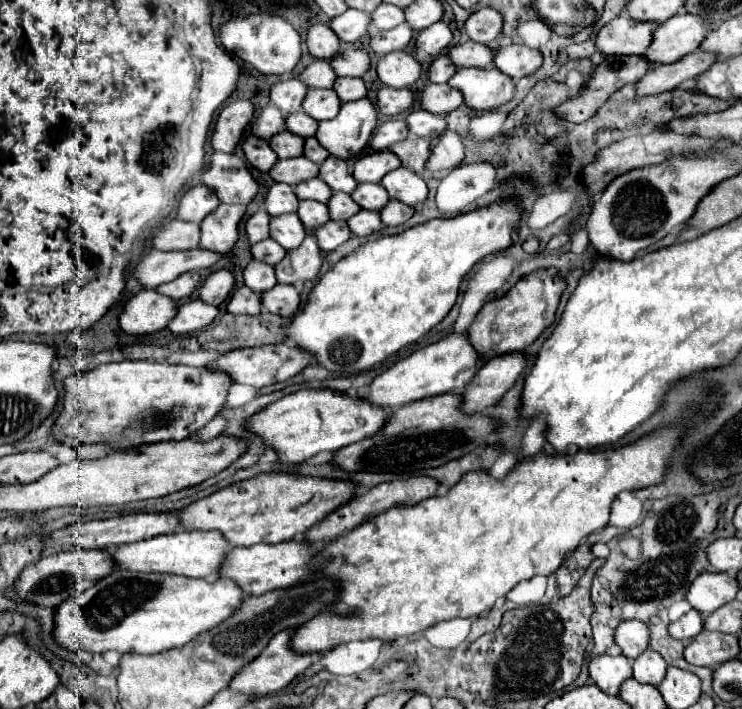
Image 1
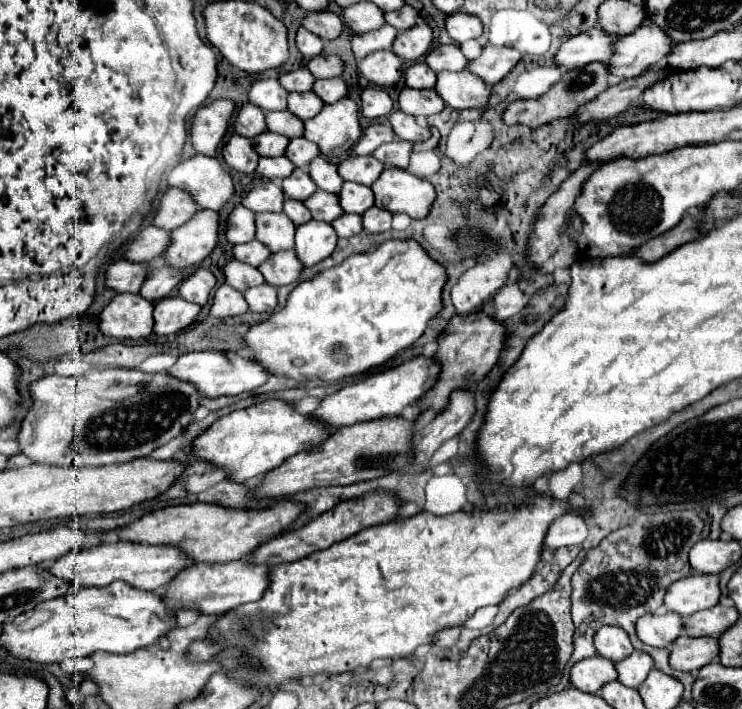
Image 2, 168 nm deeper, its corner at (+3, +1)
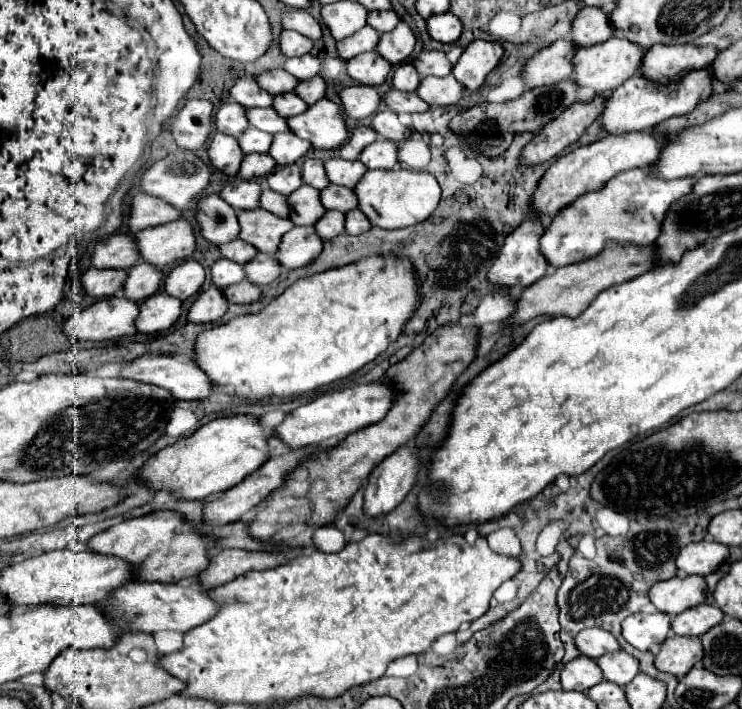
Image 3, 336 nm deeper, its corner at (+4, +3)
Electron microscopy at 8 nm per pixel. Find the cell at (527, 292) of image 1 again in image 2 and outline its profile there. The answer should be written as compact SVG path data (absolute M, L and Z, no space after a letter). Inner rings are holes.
M470 313L470 315L456 315L448 323L448 333L444 331L438 337L438 351L434 355L436 361L442 363L442 373L438 383L426 393L426 403L422 405L422 411L426 409L436 409L442 411L448 403L448 395L458 389L458 387L472 387L478 381L486 377L486 373L496 365L500 353L506 347L506 337L508 337L508 327L504 321L494 319L492 315L486 313Z

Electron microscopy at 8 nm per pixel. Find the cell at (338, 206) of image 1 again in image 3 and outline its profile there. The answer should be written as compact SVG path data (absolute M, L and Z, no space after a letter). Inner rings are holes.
M301 185L287 197L287 201L291 209L289 219L295 225L313 225L325 213L319 201L319 191L309 185Z

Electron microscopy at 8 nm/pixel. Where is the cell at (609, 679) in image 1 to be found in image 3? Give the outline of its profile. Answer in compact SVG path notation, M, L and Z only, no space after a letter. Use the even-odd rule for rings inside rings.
M583 655L569 661L561 671L563 691L587 691L601 681L603 681L603 675L597 663Z

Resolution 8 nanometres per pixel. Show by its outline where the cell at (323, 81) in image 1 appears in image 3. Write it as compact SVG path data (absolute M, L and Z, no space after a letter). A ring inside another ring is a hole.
M273 69L273 71L263 71L255 77L255 81L261 85L261 89L265 89L271 95L279 95L279 93L287 93L293 91L295 85L299 83L293 75L289 75L287 71L281 69Z

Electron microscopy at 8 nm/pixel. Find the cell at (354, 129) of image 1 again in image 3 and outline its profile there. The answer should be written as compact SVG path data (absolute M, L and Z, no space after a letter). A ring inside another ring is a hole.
M321 99L309 105L305 113L289 117L287 127L315 149L339 149L349 137L339 107L329 99Z

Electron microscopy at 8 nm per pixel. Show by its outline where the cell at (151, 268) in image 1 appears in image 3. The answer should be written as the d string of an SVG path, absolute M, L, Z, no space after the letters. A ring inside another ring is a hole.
M87 269L79 277L79 285L89 297L113 297L123 289L125 271L121 269Z

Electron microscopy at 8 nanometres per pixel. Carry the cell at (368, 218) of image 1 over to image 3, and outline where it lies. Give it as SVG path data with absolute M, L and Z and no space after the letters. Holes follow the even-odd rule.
M325 211L325 215L315 223L315 229L323 241L333 239L345 231L345 215L337 211Z

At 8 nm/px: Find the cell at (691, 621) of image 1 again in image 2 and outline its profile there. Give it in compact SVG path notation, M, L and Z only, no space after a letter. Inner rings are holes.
M674 613L666 615L644 615L636 623L638 639L652 647L668 647L674 639L678 639L682 631L682 617Z

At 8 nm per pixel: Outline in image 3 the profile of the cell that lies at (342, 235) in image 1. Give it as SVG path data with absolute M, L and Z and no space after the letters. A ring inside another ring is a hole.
M293 227L281 239L277 261L285 269L297 269L311 263L323 249L323 239L315 233L315 227Z

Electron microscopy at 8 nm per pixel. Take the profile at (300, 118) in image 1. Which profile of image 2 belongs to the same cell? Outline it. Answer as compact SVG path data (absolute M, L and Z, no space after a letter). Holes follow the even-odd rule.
M272 111L266 113L266 125L270 131L286 135L288 139L292 137L302 137L302 127L304 123L290 111Z

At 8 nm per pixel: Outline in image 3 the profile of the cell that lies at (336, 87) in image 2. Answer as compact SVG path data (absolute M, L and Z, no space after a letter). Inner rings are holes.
M317 75L317 77L311 77L309 81L299 81L295 93L297 93L307 105L313 105L315 101L319 101L319 99L325 97L325 81L323 81L319 75Z

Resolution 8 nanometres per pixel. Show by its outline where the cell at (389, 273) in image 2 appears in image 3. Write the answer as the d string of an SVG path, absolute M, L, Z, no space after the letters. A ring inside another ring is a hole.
M367 257L295 281L257 315L239 315L223 325L201 331L195 339L195 363L213 387L233 387L235 395L249 401L291 397L345 379L381 355L401 333L403 323L417 309L417 281L407 259Z

